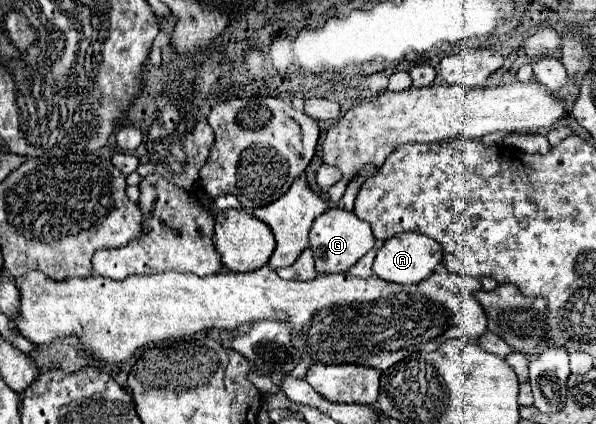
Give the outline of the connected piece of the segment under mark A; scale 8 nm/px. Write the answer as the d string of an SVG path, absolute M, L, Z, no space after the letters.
M399 234L399 236L385 240L383 246L377 250L373 272L375 272L375 276L379 276L387 282L417 284L435 272L435 268L441 262L441 256L443 256L443 250L435 240L431 240L423 234Z

